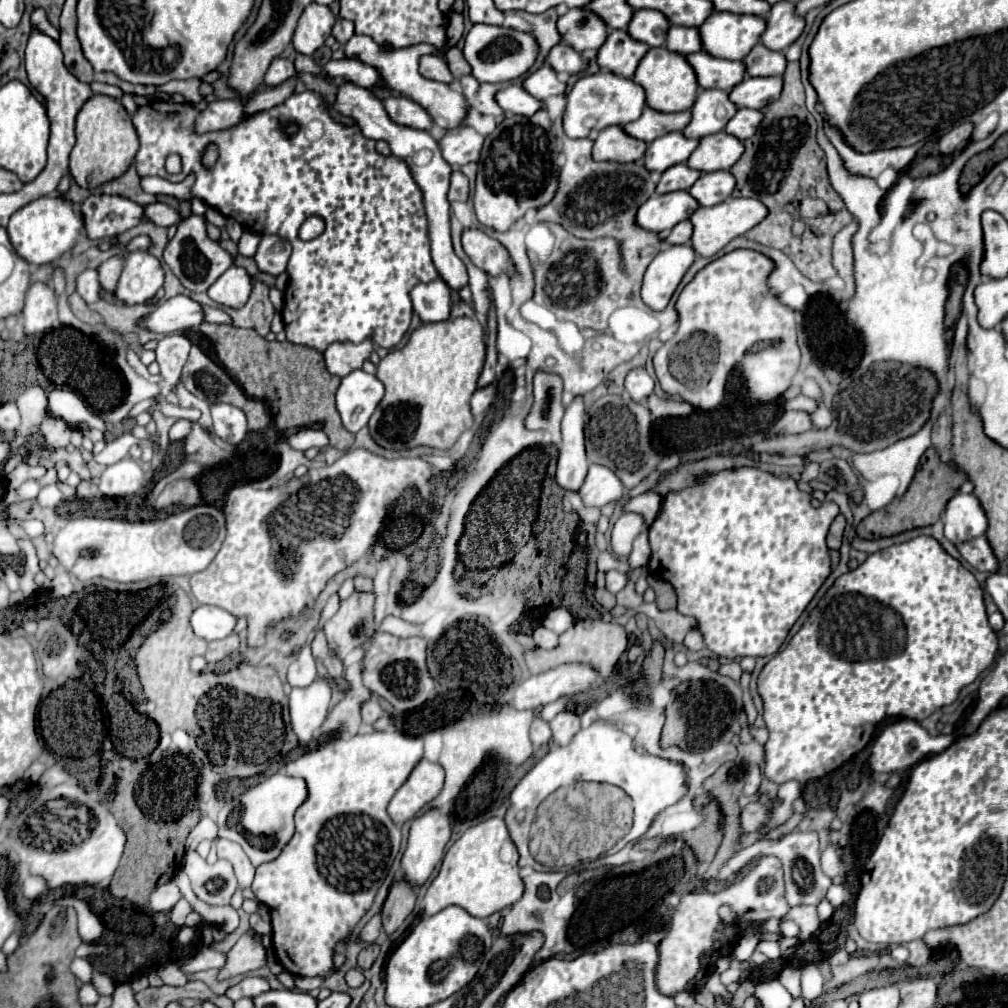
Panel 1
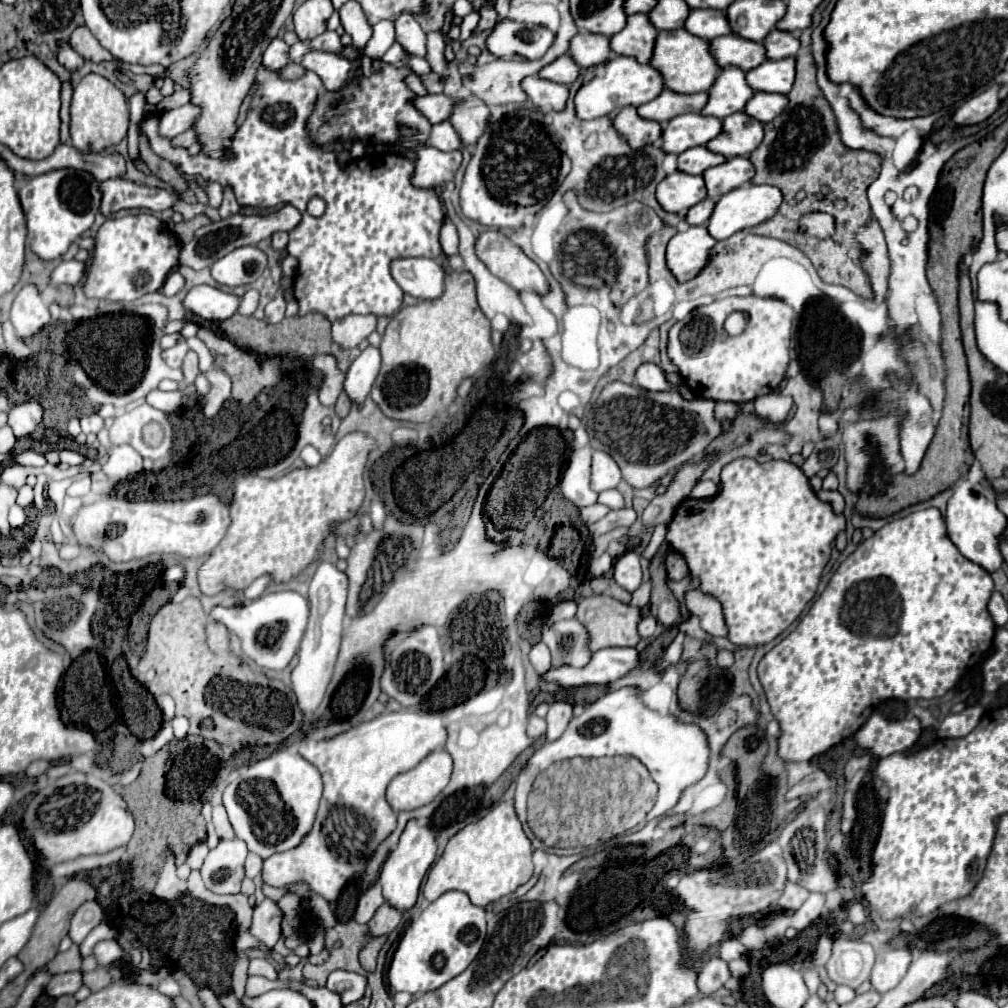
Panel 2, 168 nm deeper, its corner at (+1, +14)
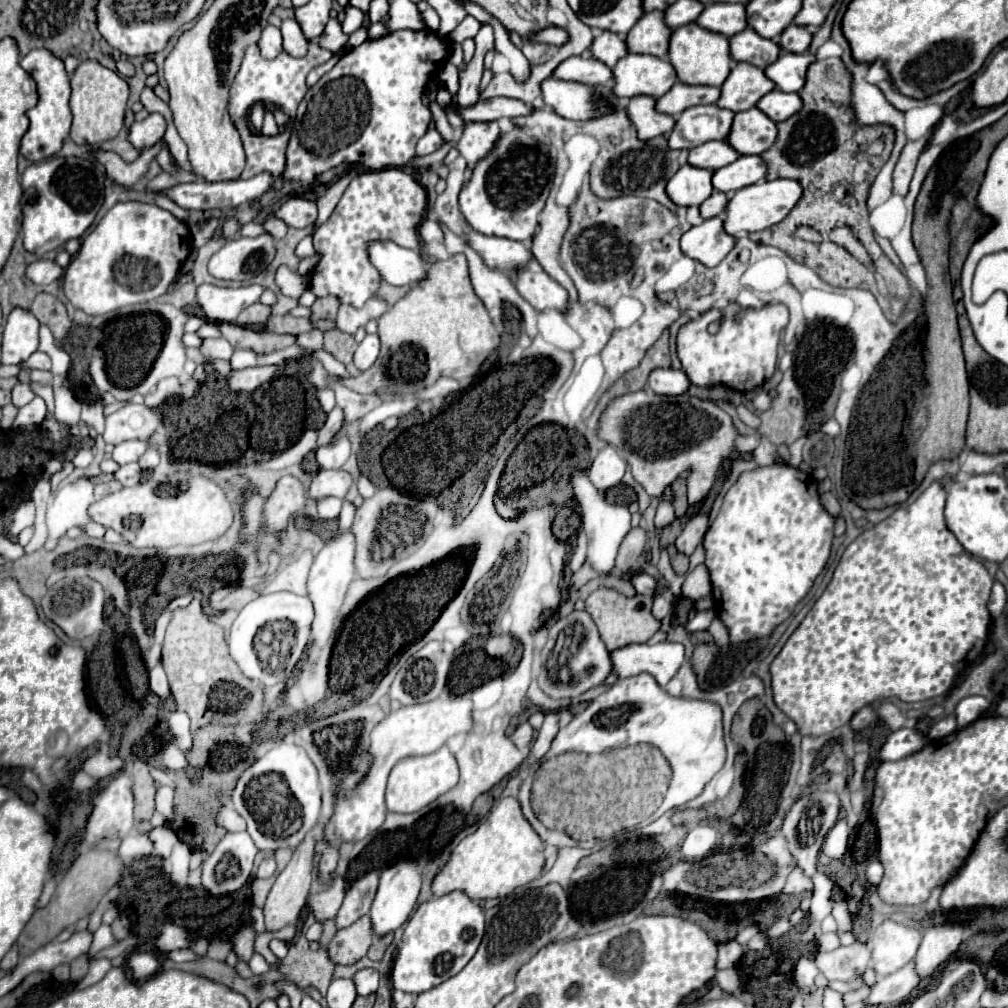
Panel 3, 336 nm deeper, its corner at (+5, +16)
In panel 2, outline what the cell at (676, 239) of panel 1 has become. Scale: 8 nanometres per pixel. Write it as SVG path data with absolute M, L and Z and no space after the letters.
M705 198L705 200L701 200L699 204L695 204L689 212L687 212L687 222L689 224L705 224L707 222L707 218L709 218L709 214L711 214L711 210L713 210L713 202L715 200L711 200L711 198Z

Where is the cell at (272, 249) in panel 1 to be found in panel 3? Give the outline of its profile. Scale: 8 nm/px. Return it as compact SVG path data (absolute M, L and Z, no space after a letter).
M271 216L269 220L265 220L261 226L265 228L265 232L269 232L269 234L271 234L273 238L277 238L277 240L287 234L287 224L285 224L283 220L275 218L275 216Z

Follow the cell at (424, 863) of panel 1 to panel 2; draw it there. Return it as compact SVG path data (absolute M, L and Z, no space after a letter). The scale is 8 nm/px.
M411 818L399 838L397 848L389 854L389 858L385 860L385 864L381 868L379 884L383 888L385 902L389 902L391 906L395 906L403 912L413 908L413 904L417 902L417 894L419 894L419 886L423 882L423 876L427 874L429 866L435 862L435 856L437 856L437 840L435 840L433 828L419 826L417 818Z

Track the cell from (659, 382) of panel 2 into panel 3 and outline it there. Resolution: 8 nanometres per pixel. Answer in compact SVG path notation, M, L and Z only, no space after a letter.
M659 368L653 370L649 376L649 388L655 394L663 396L681 396L687 394L691 388L691 380L683 370L673 370L673 368Z

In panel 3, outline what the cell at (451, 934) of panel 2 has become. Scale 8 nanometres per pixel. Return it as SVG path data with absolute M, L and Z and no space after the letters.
M451 892L447 896L423 902L405 926L403 942L391 970L393 988L407 994L421 994L449 980L473 958L483 934L483 908L463 892Z

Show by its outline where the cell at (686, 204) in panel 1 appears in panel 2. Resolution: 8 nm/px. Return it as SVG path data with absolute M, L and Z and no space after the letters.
M673 172L657 184L655 196L665 212L685 214L691 206L707 198L707 190L701 176Z

